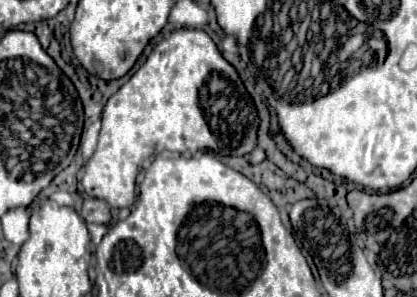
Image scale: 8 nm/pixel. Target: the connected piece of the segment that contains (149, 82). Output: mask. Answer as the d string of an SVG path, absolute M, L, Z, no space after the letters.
M176 30L170 38L154 46L140 70L114 94L102 112L102 130L94 156L84 166L82 184L92 198L104 198L112 208L130 208L136 200L136 176L144 160L154 156L156 146L166 142L170 152L212 150L222 156L246 156L258 144L260 118L252 96L240 80L236 68L220 54L214 40L204 30Z

